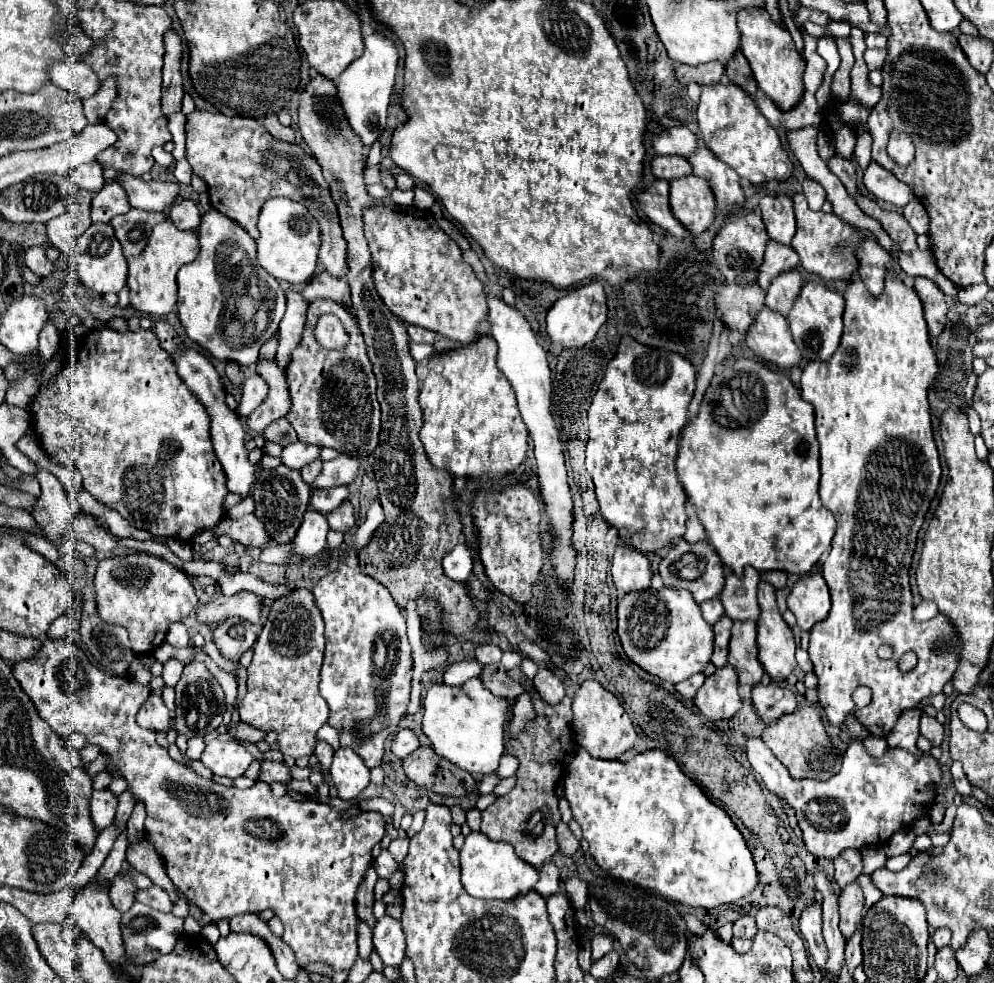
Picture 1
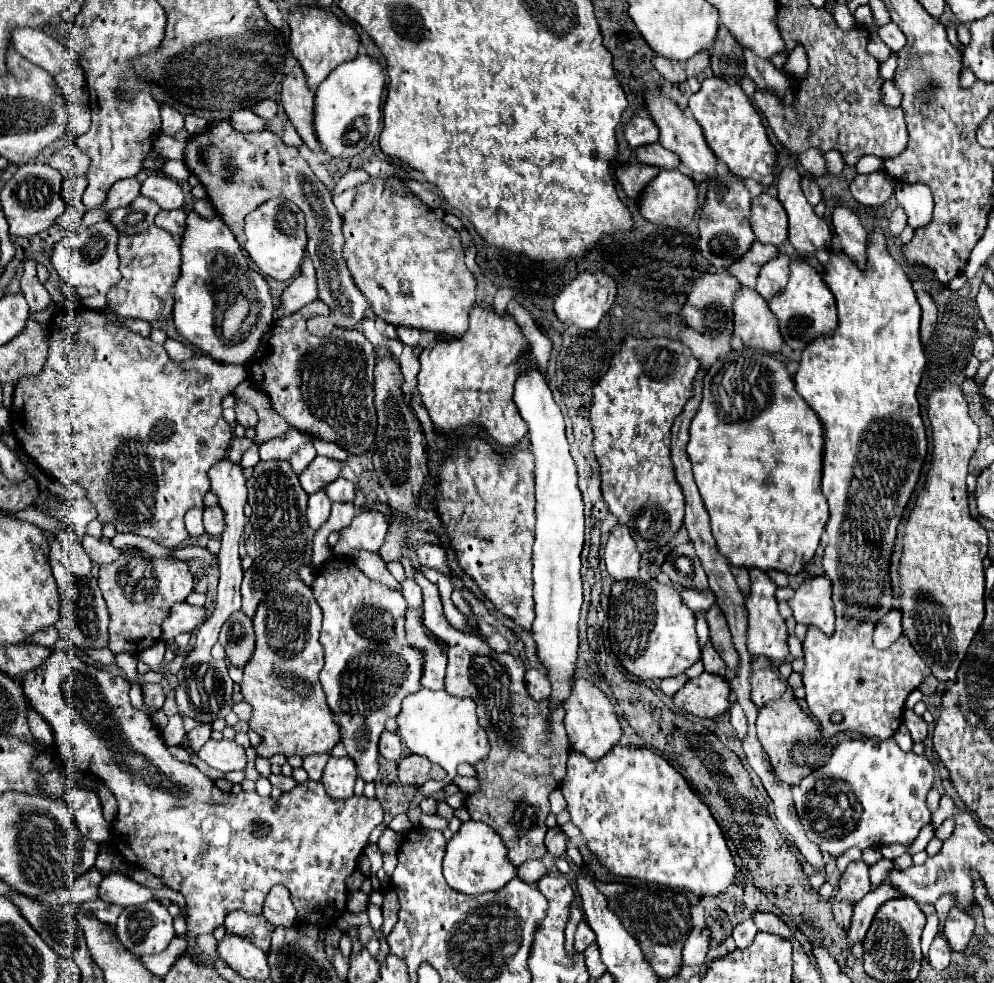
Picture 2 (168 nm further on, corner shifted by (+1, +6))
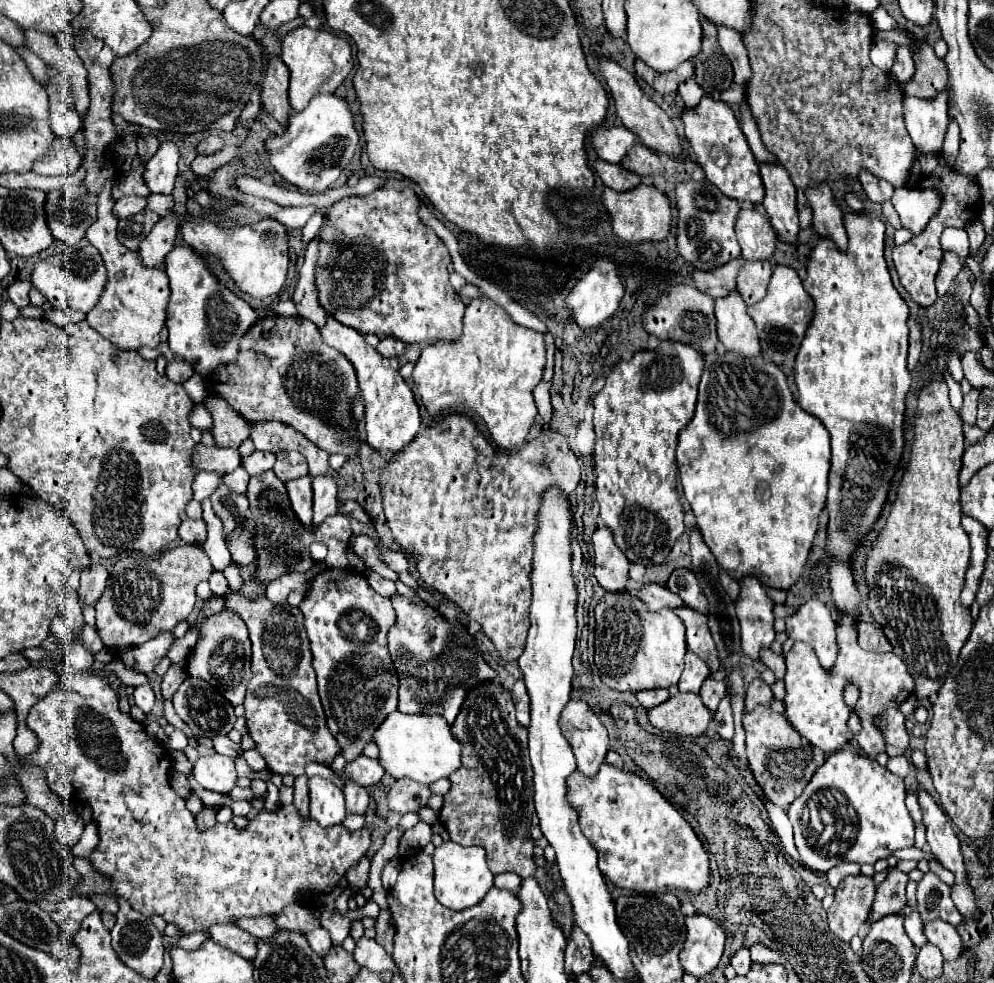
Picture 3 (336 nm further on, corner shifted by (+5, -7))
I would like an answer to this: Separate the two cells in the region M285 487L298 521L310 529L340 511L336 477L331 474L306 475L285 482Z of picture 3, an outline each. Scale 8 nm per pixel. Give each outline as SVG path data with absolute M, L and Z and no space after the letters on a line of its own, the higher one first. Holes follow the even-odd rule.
M331 474L311 476L311 486L313 491L312 524L319 525L326 517L336 515L340 511L337 500L336 477L332 477Z
M311 476L300 477L285 482L287 495L293 512L300 523L312 529L312 506L313 506L313 491L311 486Z

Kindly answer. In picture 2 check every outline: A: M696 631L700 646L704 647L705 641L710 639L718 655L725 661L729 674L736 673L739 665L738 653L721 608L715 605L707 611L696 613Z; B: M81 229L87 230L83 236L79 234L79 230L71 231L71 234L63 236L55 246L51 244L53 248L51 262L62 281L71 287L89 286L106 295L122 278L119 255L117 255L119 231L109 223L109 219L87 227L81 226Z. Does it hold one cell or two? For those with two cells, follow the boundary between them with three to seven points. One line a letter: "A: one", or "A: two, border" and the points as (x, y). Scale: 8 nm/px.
A: two, border (706, 611), (705, 619), (708, 624), (710, 638)
B: one

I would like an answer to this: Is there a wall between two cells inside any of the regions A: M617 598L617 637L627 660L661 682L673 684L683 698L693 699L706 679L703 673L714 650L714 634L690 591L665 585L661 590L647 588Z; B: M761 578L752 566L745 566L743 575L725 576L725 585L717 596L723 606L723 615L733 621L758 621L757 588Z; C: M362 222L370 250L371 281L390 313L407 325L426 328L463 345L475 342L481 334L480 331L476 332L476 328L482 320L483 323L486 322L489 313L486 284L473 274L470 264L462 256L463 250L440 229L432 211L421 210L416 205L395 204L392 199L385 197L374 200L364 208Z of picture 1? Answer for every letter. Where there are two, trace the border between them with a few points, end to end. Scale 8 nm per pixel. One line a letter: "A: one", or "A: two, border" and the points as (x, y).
A: two, border (702, 673), (694, 673), (673, 685)
B: one
C: one

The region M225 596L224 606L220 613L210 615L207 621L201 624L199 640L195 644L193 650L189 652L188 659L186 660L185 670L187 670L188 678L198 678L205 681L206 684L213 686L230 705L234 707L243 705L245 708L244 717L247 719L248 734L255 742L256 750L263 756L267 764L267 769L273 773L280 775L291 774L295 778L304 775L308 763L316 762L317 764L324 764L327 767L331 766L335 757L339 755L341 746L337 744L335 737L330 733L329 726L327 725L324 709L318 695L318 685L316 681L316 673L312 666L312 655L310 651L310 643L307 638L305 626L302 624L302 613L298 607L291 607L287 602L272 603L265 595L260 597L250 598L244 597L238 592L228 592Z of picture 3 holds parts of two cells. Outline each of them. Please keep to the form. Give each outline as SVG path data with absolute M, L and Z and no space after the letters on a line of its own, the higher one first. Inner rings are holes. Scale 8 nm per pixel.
M228 592L224 596L224 606L241 617L252 643L252 677L242 705L248 734L265 759L267 769L280 775L289 773L296 778L304 775L308 763L330 767L341 746L330 733L318 695L302 613L287 602L272 603L265 595L248 599L241 593Z
M223 609L201 624L198 643L189 652L185 670L188 678L198 678L213 686L234 708L244 702L247 684L252 677L251 656L252 643L247 626L237 613Z

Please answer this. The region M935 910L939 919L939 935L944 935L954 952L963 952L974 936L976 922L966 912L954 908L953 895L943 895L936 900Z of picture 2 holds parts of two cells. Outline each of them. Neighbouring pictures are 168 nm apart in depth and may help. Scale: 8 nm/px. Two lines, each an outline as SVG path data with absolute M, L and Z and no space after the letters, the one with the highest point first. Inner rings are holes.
M953 895L940 896L934 905L937 910L937 919L939 919L939 935L944 935L946 916L949 915L950 908L954 908Z
M950 908L949 915L946 916L944 937L951 951L963 952L967 948L974 936L975 925L976 922L970 914L957 908Z

